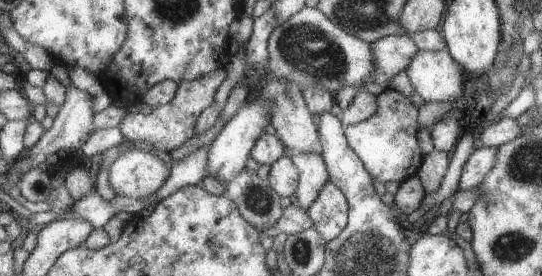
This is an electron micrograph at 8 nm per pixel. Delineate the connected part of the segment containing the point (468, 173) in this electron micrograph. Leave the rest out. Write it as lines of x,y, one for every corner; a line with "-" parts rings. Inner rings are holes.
481,147
476,149
464,165
460,180
460,190
478,187
495,165
498,147

